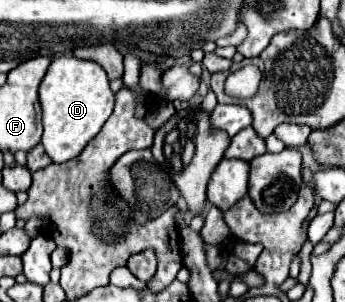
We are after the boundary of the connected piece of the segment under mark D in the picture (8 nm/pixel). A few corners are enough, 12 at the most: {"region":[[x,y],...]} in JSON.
{"region":[[53,58],[39,86],[43,148],[75,158],[111,116],[99,64]]}

